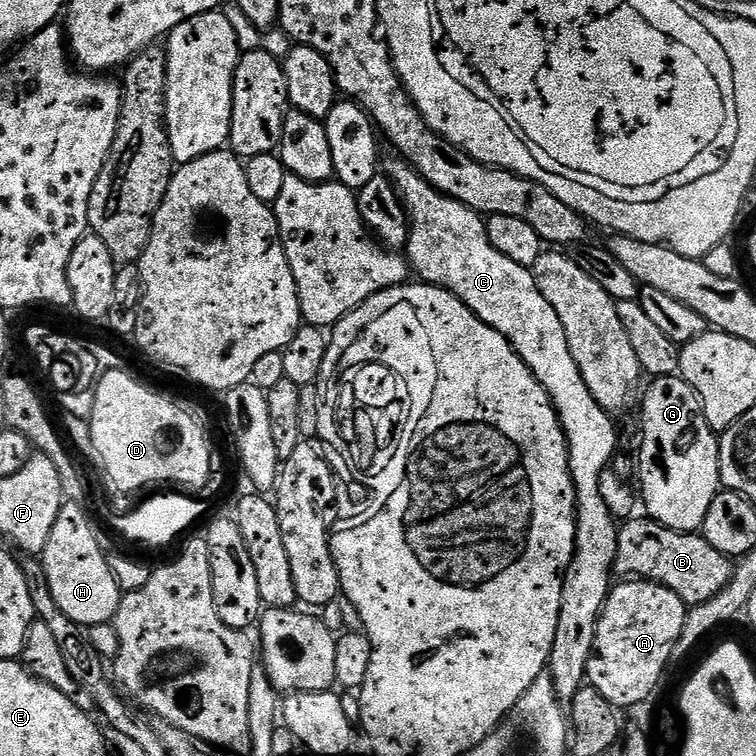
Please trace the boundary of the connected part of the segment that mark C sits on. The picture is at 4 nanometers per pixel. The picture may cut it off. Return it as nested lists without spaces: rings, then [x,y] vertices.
[[[395,158],[388,164],[386,175],[391,178],[393,186],[400,191],[400,199],[408,210],[410,231],[406,259],[411,271],[416,272],[425,284],[435,284],[437,288],[445,288],[460,299],[469,313],[475,316],[479,323],[498,330],[498,334],[510,342],[512,349],[526,362],[526,366],[538,378],[538,382],[550,394],[552,405],[560,418],[560,425],[566,434],[568,443],[568,461],[572,467],[572,481],[576,490],[576,534],[575,553],[564,575],[562,590],[562,610],[558,616],[558,630],[554,636],[554,646],[550,650],[547,675],[550,677],[556,696],[562,702],[571,702],[580,688],[585,687],[588,679],[588,663],[594,650],[594,634],[598,630],[598,618],[604,609],[606,598],[612,589],[611,574],[615,569],[617,558],[616,519],[609,512],[609,507],[598,494],[598,485],[603,479],[617,449],[618,427],[610,413],[594,400],[594,394],[586,390],[586,382],[582,382],[582,374],[578,370],[578,362],[574,362],[574,354],[570,354],[570,346],[566,346],[566,330],[562,330],[562,322],[558,322],[558,314],[554,314],[554,306],[542,298],[538,286],[534,282],[531,271],[518,262],[510,262],[506,254],[494,250],[488,237],[488,226],[485,217],[474,211],[469,204],[455,200],[432,187],[418,174],[415,168],[403,158]]]

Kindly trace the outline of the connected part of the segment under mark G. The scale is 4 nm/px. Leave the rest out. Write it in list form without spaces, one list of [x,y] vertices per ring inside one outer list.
[[[657,376],[649,384],[644,396],[644,437],[638,440],[642,508],[670,530],[696,534],[703,529],[710,502],[722,491],[720,441],[706,422],[700,396],[683,376]]]

